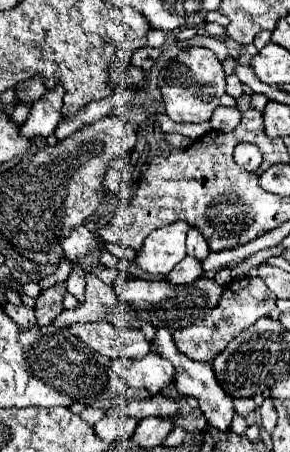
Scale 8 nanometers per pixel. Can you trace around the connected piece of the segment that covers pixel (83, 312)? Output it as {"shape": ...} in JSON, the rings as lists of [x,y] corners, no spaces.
{"shape":[[[86,273],[86,301],[82,305],[78,305],[76,309],[66,309],[62,311],[56,319],[54,319],[54,327],[58,329],[66,329],[74,323],[88,323],[88,321],[102,321],[102,313],[106,313],[106,309],[126,309],[130,311],[134,317],[136,313],[132,309],[128,309],[128,305],[122,305],[122,301],[118,301],[118,297],[114,297],[114,289],[112,285],[102,283],[94,273]]]}

